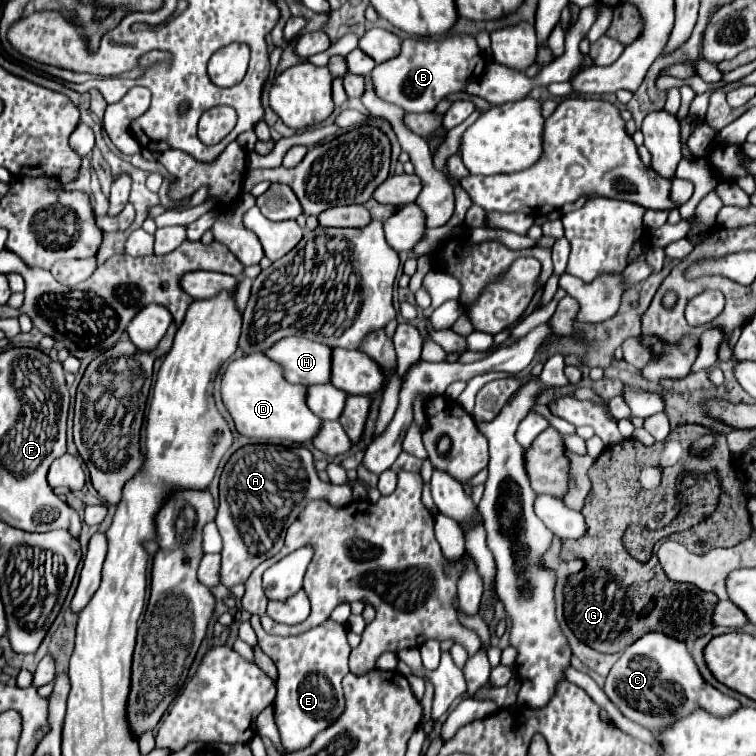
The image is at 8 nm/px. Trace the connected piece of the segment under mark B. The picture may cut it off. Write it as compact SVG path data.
M451 34L438 40L407 38L401 44L399 56L373 68L371 78L379 98L401 106L405 112L431 112L441 98L461 92L467 80L479 78L485 72L485 56L469 34Z

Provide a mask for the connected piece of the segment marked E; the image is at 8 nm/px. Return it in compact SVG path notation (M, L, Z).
M251 616L251 626L257 634L259 648L277 666L277 696L273 702L275 724L281 736L281 744L287 752L305 748L321 730L331 726L343 712L343 690L341 680L349 672L349 644L347 630L343 624L331 618L317 628L311 628L299 636L271 636L261 628L259 616Z

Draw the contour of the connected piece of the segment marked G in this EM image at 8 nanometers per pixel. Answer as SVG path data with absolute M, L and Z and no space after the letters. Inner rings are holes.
M621 440L619 444L609 444L603 454L595 460L595 464L591 466L589 472L589 480L591 480L591 492L581 508L585 520L587 520L587 532L585 536L581 536L579 540L561 540L561 558L581 558L585 562L585 568L577 574L571 574L565 590L563 590L563 614L565 620L569 624L569 628L573 630L573 634L587 646L591 646L593 650L601 652L601 654L613 654L613 652L621 652L625 650L631 642L635 642L639 636L659 630L667 636L673 636L677 640L695 640L697 636L703 636L711 630L711 614L713 614L713 606L717 604L717 596L711 592L701 592L695 586L689 584L679 584L669 580L661 566L657 556L653 554L649 562L639 564L637 560L633 560L627 550L623 548L623 532L627 530L627 526L639 524L643 522L645 526L651 524L649 528L653 528L655 524L667 526L667 522L671 522L675 518L675 514L679 512L679 500L677 500L677 492L675 492L675 478L679 472L685 470L685 462L681 460L681 464L665 468L663 472L663 480L661 486L657 490L645 490L639 482L639 474L643 470L643 466L659 466L659 450L661 450L661 442L655 442L653 446L645 446L637 440ZM647 602L653 602L653 610L649 614L643 616L643 606Z

